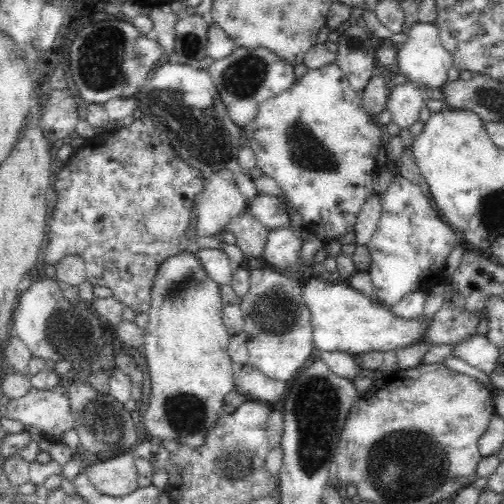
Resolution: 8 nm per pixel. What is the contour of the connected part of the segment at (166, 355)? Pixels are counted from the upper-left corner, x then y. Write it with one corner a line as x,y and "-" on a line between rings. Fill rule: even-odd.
186,250
160,263
150,292
150,308
146,312
149,324
144,329
143,348
151,376
151,395
143,423
149,439
167,438
192,448
199,447
204,444
207,430
224,414
224,397
236,386
227,347
231,334
223,324
222,308
220,284
208,276
196,253

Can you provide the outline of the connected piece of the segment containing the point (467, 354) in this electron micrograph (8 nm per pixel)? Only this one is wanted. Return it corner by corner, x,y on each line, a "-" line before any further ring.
473,333
464,342
454,344
452,356
458,356
478,370
490,374
498,364
500,351
500,348
492,344
486,335

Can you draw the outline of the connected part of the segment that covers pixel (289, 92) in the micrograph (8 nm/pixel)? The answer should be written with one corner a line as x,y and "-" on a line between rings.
328,63
325,66
308,69
308,72
302,76
302,78
297,78
297,80
282,94
277,94
269,100
266,100
263,104
260,104
258,108
258,114
252,122
248,122
243,129
243,137
246,139
246,142
249,143
252,150
255,152
256,157
256,166
266,177
270,177
276,181
276,184
280,189
284,198
288,200
290,206
301,214
303,218
303,223
310,232
316,234
316,236
325,240
326,242
339,239
341,236
344,236
347,232
352,232
355,228
355,224
358,218
358,213
362,204
366,202
367,198
370,198
375,191
373,190
374,176
377,176
380,166
376,162
376,157
380,146
382,146
384,140
387,137
386,126
381,124
375,124
373,122
374,118
370,117
366,110
361,104
361,93
355,92
347,77
344,75
344,72
340,69
340,66
335,63

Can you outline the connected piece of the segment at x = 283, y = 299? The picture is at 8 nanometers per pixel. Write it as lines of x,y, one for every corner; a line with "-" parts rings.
269,265
250,270
249,289
241,298
240,308
245,318
243,331
249,338
249,363
274,380
292,380
314,350
310,309
304,303
298,279
292,279

